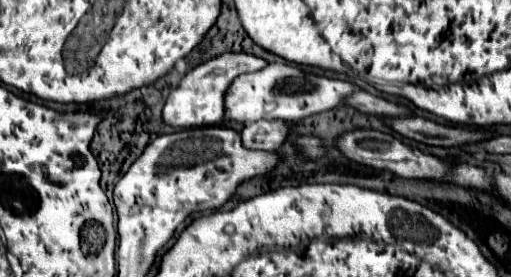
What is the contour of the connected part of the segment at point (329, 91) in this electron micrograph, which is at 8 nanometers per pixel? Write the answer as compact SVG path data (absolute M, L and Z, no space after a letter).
M280 61L280 63L266 65L260 71L238 75L232 81L232 85L228 87L228 93L224 95L224 119L236 121L240 125L250 125L260 119L300 121L304 117L310 117L314 113L322 113L340 105L342 99L354 91L358 91L358 87L352 83L320 77L304 69L298 69L292 63Z

